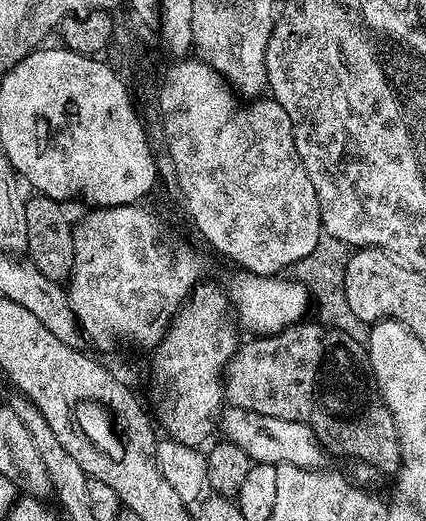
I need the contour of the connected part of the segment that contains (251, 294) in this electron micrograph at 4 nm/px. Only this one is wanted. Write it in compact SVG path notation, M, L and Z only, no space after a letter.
M242 269L234 272L229 286L229 298L237 323L247 333L256 336L277 335L287 327L294 327L304 318L303 315L309 307L309 294L304 284L298 283L294 278L276 277L273 275L254 275L252 271Z

